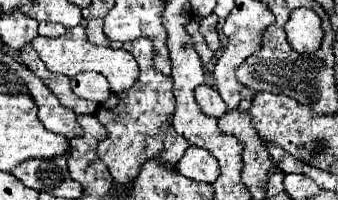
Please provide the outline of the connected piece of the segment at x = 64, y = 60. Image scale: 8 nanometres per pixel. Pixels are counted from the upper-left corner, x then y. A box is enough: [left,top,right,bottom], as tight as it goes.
[32,26,138,94]

